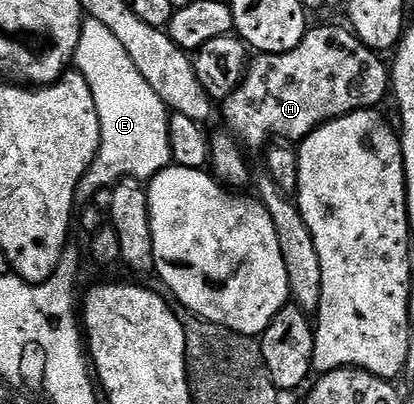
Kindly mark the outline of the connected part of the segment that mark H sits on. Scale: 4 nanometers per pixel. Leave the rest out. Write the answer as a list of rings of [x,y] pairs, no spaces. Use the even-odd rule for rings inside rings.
[[[347,26],[316,27],[304,32],[304,40],[294,49],[281,55],[257,54],[244,72],[240,88],[223,100],[224,119],[228,127],[248,147],[267,148],[273,141],[299,144],[309,133],[323,123],[348,115],[352,111],[376,109],[384,94],[390,91],[390,67],[377,52],[353,35]]]

